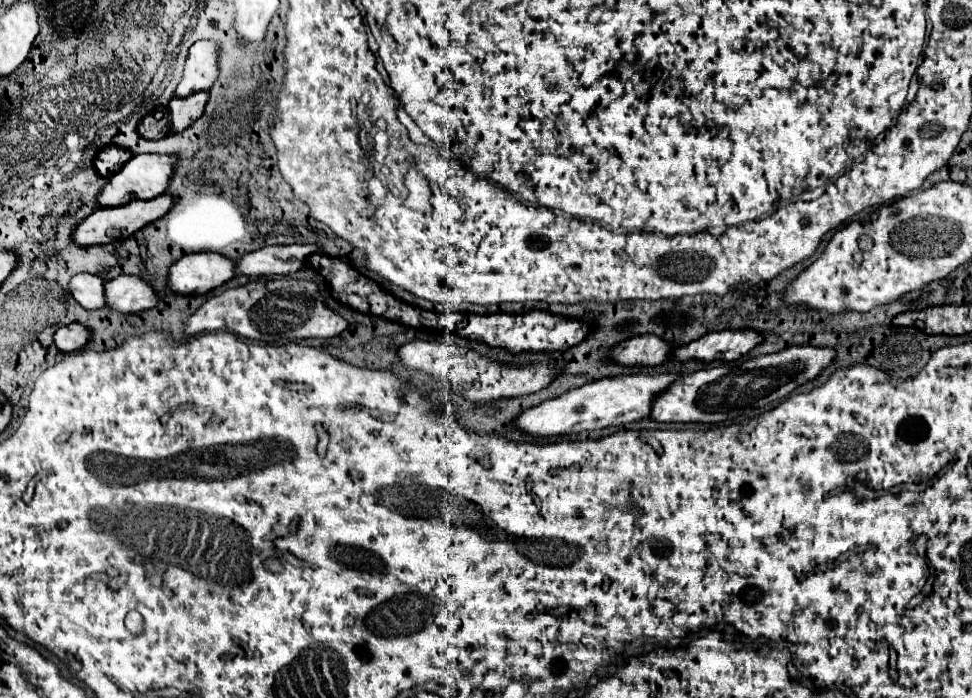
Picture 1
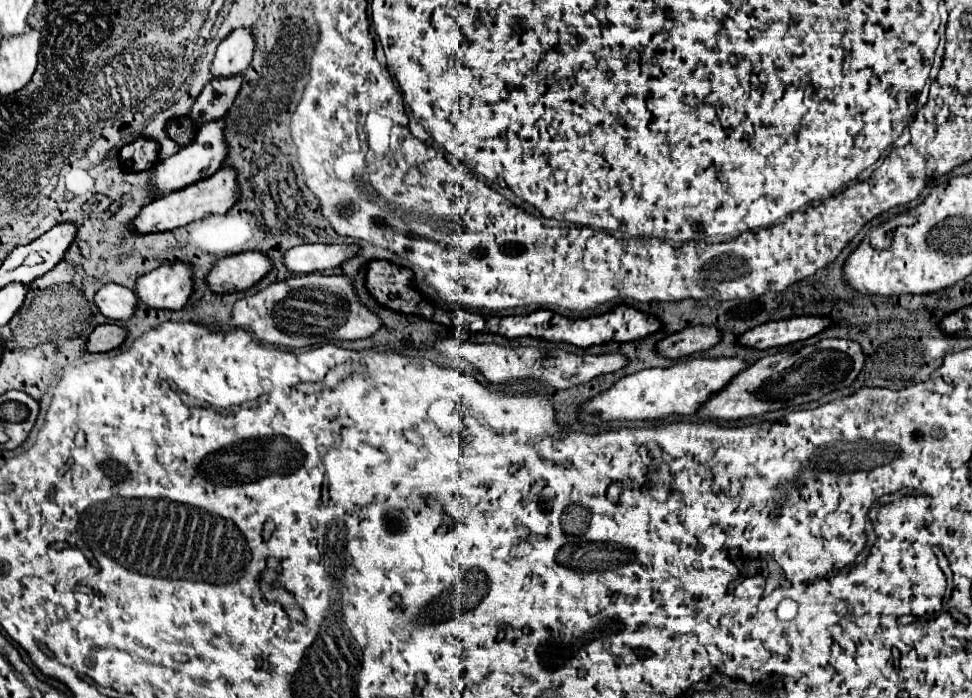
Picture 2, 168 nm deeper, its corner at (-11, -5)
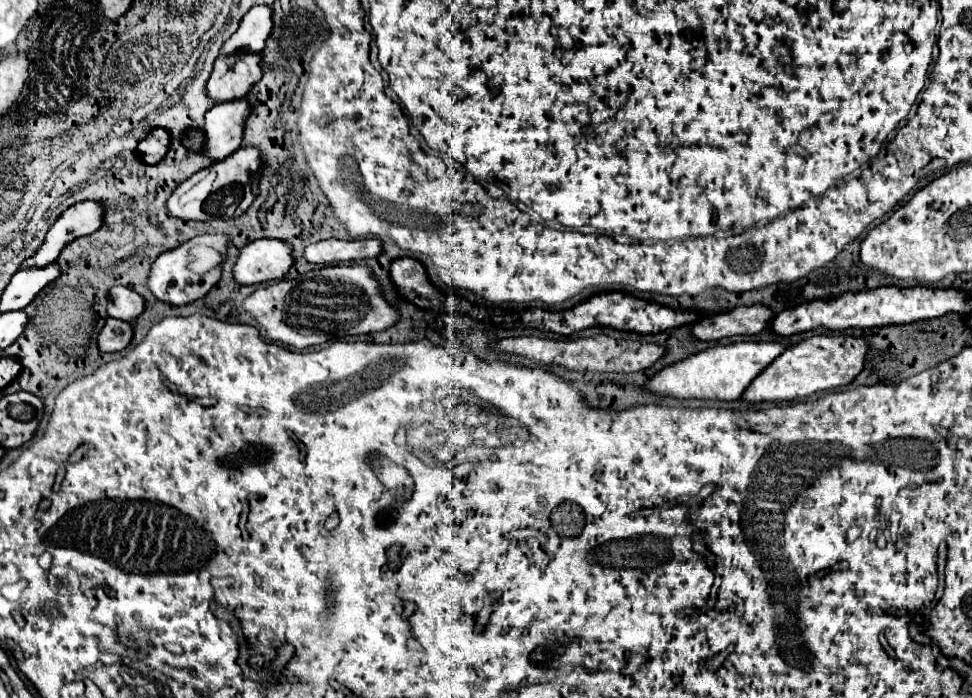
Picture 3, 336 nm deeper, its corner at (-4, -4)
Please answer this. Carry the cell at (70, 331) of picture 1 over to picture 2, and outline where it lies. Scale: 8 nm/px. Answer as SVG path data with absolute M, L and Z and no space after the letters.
M101 324L97 326L85 344L87 352L109 352L113 348L117 348L127 336L127 330L115 326L115 324Z

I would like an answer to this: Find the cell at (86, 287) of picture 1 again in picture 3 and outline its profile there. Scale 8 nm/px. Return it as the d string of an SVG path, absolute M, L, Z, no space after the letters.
M114 287L110 291L110 303L108 303L110 317L130 323L130 321L136 321L144 309L146 309L146 301L136 291L128 287Z

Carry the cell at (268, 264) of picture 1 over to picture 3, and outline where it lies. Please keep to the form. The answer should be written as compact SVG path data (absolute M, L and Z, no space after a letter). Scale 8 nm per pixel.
M328 239L328 241L308 245L304 257L310 263L332 265L332 263L358 261L364 257L378 257L380 253L382 253L380 239L348 239L348 241Z

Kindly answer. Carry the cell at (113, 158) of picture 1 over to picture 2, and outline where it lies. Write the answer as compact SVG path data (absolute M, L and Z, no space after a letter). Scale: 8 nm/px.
M137 138L135 142L127 144L119 152L121 168L127 172L141 172L149 170L159 156L159 146L147 138Z

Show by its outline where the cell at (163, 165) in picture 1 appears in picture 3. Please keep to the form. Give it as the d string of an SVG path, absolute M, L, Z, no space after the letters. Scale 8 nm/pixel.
M244 97L244 99L216 103L206 113L206 133L208 133L206 153L208 157L212 157L214 161L220 161L232 155L242 145L244 123L250 115L248 105L250 103Z

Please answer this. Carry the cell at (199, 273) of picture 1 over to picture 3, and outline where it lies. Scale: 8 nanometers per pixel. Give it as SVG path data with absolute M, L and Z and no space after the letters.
M258 239L248 243L234 265L234 279L242 285L282 279L294 263L292 247L280 239Z

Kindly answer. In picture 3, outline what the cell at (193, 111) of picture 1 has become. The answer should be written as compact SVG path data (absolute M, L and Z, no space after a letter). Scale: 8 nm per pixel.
M232 53L220 55L208 79L208 95L214 101L232 101L246 97L246 93L262 79L262 53Z

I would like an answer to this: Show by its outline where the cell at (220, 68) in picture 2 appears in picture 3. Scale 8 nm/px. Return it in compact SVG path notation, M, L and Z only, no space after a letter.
M256 5L242 17L238 31L224 43L220 55L236 51L260 53L270 33L272 33L272 9L266 5Z

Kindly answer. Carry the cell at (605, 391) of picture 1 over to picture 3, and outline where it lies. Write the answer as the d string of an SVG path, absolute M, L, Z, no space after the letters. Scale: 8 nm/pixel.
M736 341L730 345L714 345L706 351L700 351L680 363L674 363L658 371L648 383L646 389L654 395L676 397L676 399L720 399L732 401L738 399L752 379L760 375L780 353L790 347L786 341Z

